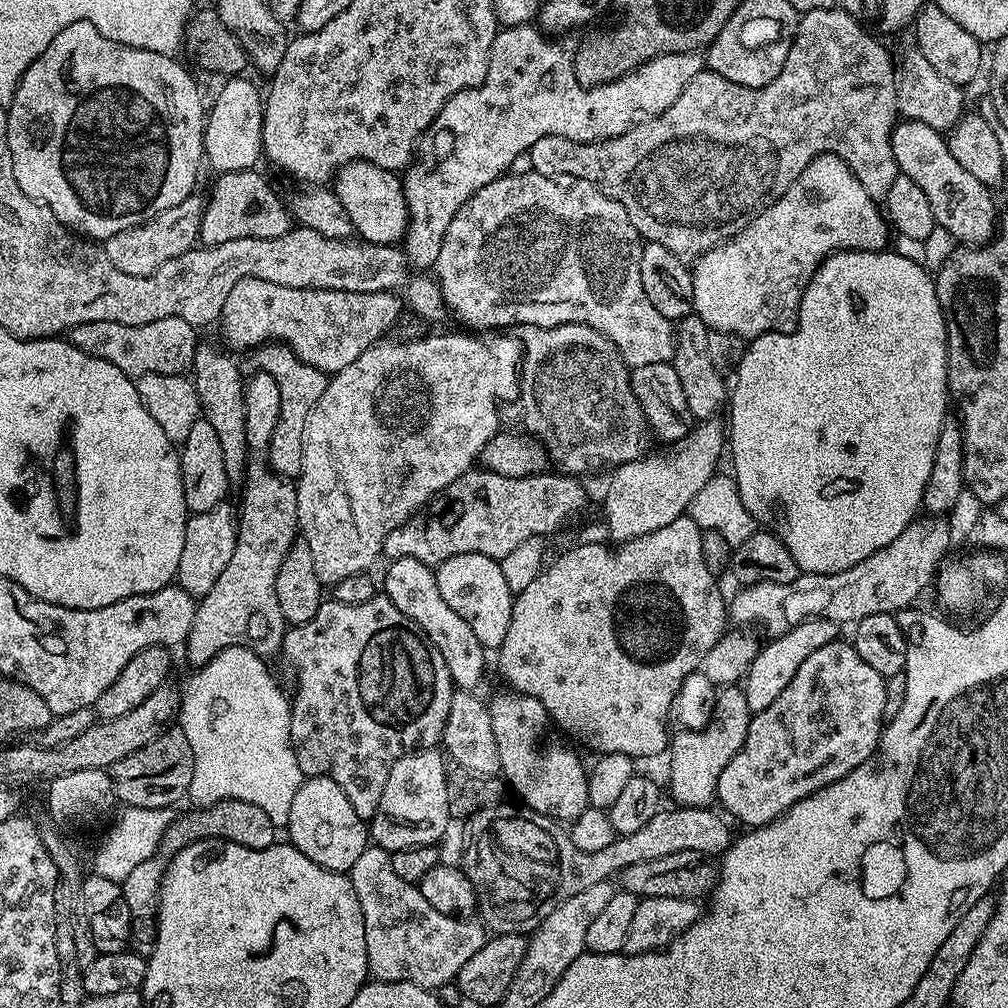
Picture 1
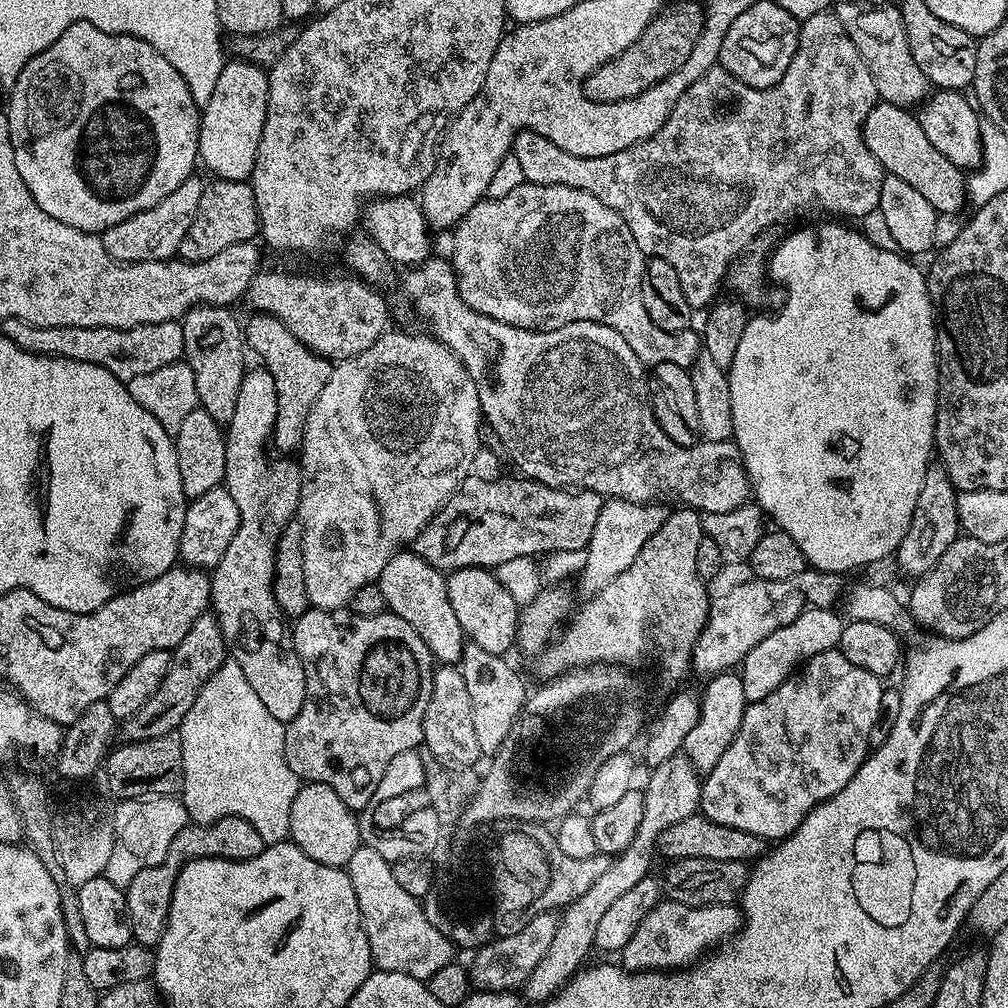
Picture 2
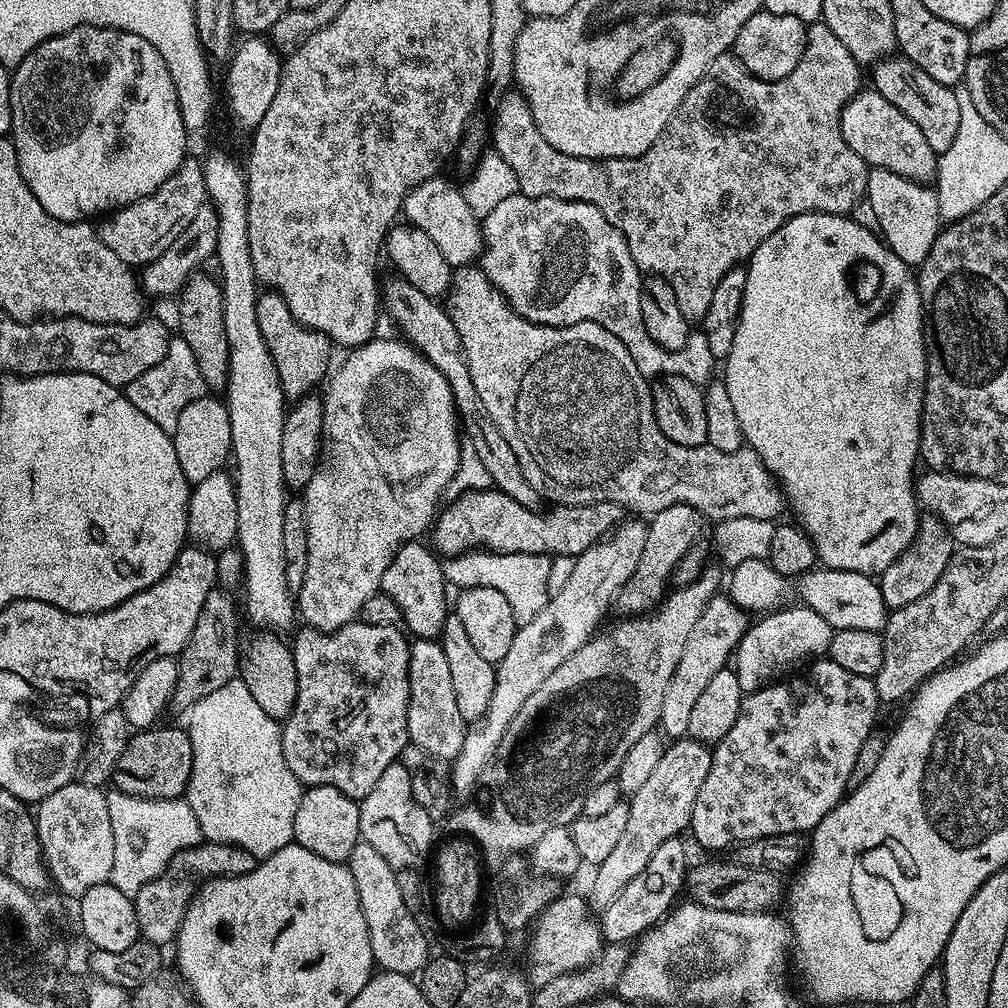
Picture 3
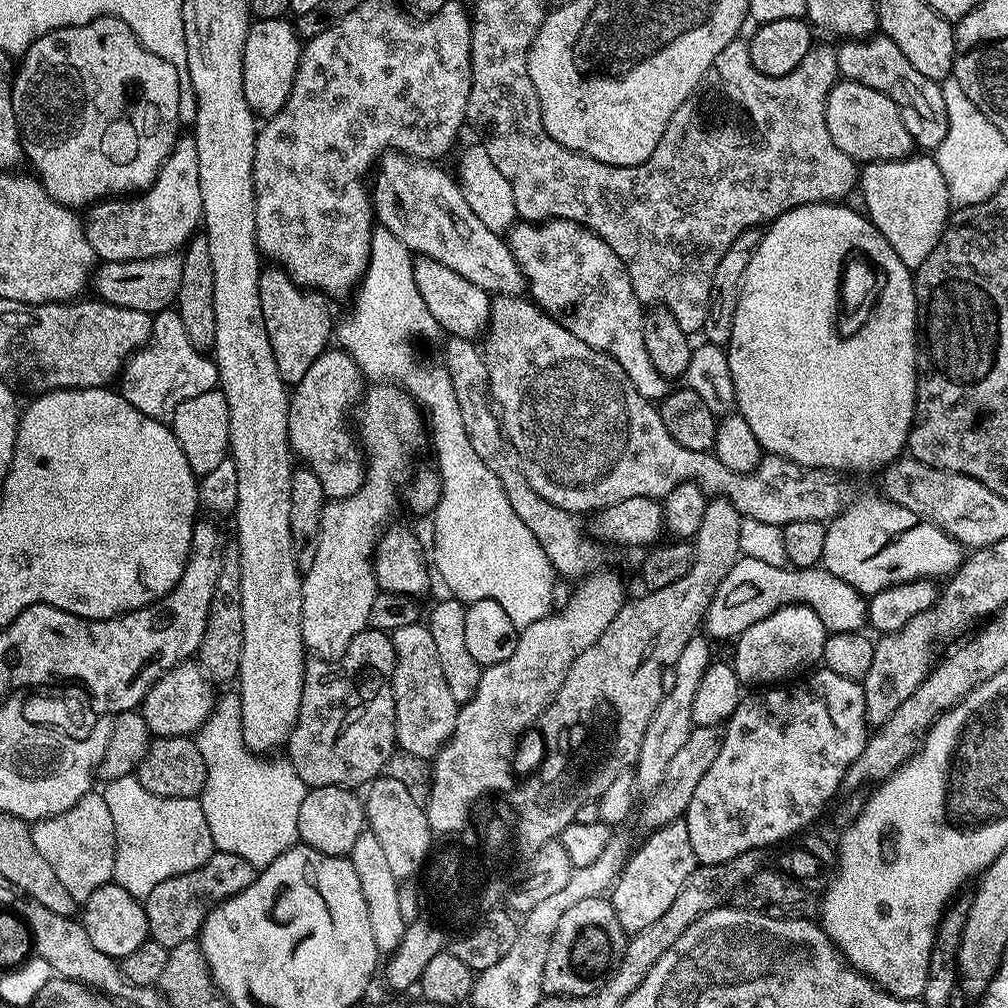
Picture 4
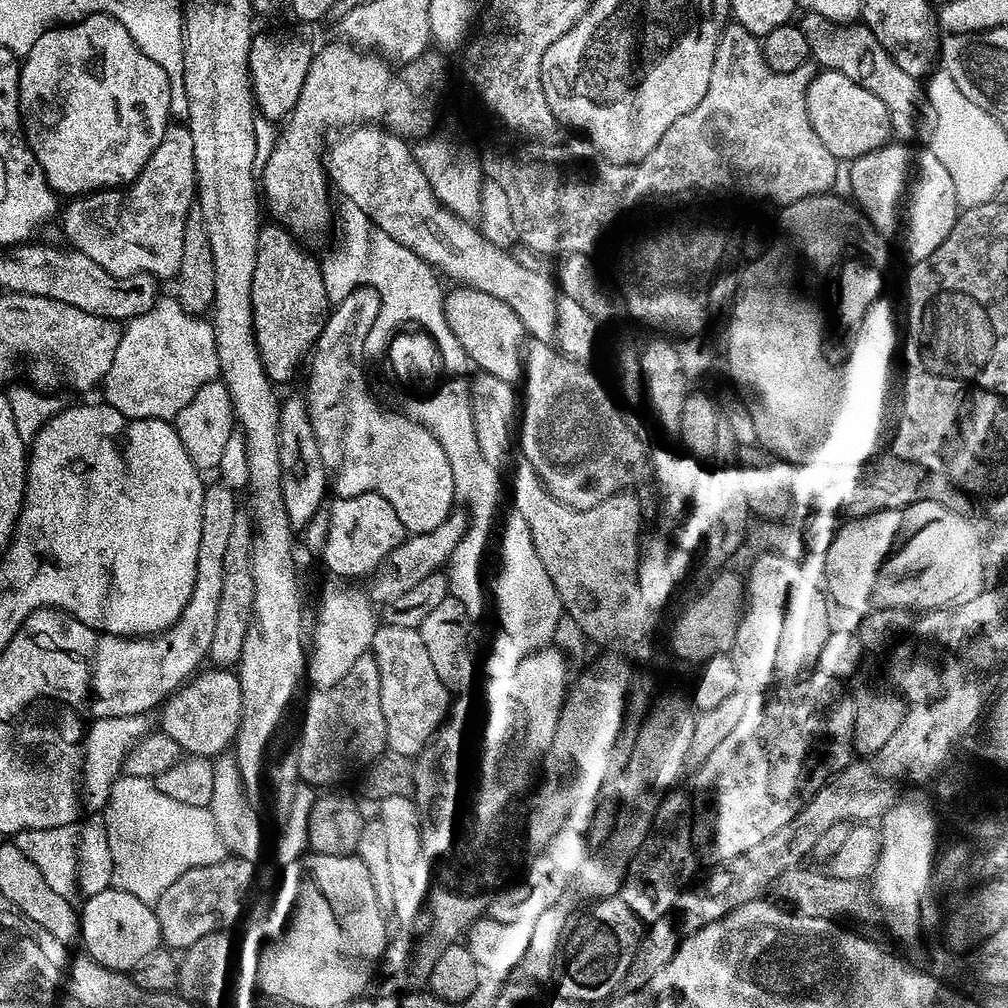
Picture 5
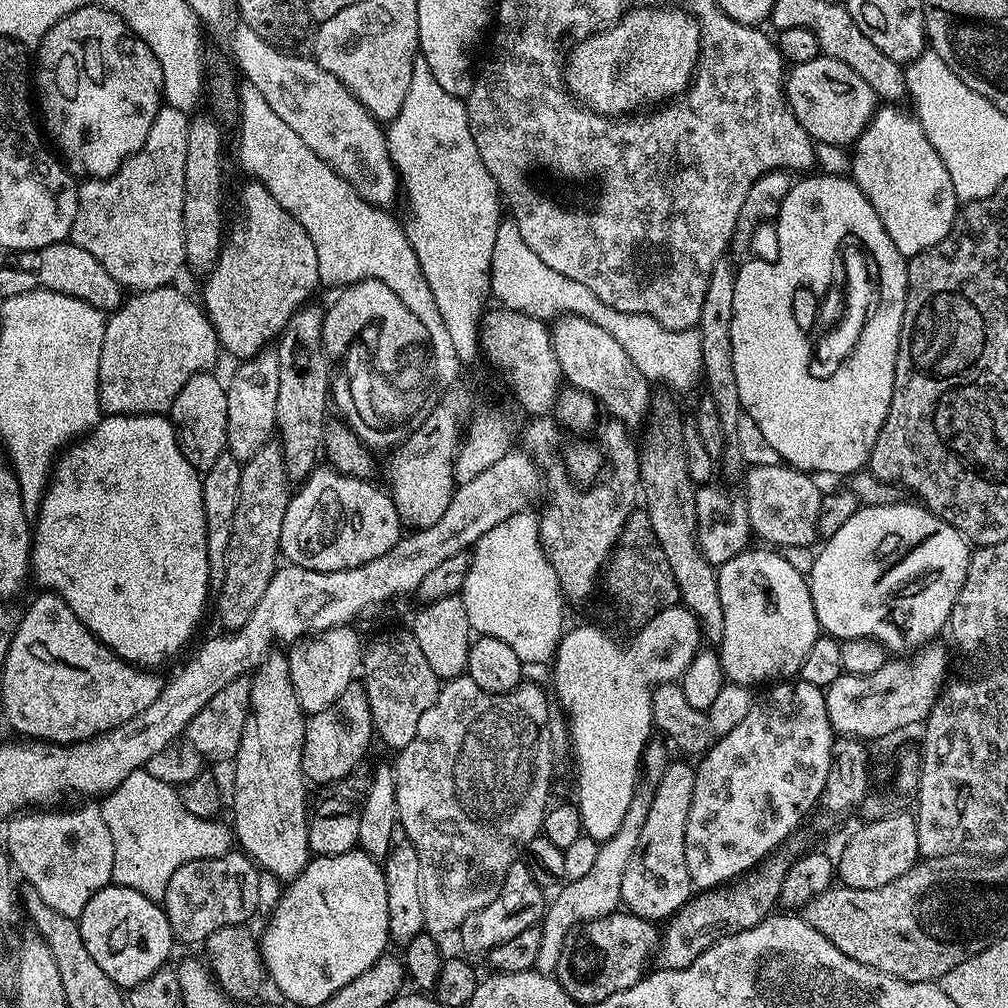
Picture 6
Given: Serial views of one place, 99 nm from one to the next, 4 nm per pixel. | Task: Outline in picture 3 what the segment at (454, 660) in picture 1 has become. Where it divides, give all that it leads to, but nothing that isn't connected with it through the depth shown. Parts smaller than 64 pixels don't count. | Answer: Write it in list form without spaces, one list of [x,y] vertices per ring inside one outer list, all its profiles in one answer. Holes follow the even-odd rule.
[[[409,542],[400,545],[390,566],[386,566],[386,574],[382,574],[380,591],[398,602],[403,627],[413,637],[422,640],[436,640],[439,637],[444,619],[450,614],[450,588],[444,579],[443,563],[427,543]]]

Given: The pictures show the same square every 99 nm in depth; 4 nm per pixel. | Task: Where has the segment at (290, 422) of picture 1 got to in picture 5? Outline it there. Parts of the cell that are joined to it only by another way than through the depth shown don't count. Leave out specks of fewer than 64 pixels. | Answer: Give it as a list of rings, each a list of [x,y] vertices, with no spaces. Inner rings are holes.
[[[275,222],[265,223],[258,234],[252,278],[252,325],[264,372],[273,382],[288,380],[295,374],[300,359],[303,356],[305,359],[311,353],[312,346],[316,343],[318,334],[324,325],[324,317],[330,308],[330,294],[324,285],[321,261],[315,260],[300,244],[303,243],[293,236],[287,228]]]

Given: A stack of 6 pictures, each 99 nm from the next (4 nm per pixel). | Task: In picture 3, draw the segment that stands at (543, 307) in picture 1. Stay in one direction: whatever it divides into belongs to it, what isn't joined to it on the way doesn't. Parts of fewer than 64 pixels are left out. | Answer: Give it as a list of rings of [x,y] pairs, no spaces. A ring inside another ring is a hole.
[[[515,194],[503,199],[488,216],[483,217],[482,231],[484,247],[478,257],[478,267],[522,318],[535,324],[548,324],[551,328],[565,328],[578,322],[594,322],[614,334],[614,338],[618,338],[618,342],[622,342],[622,346],[630,350],[634,366],[638,366],[638,370],[646,378],[681,376],[701,386],[713,379],[712,367],[717,367],[718,361],[714,354],[710,354],[710,345],[706,343],[703,331],[693,331],[686,346],[677,352],[658,346],[658,342],[654,342],[654,338],[646,334],[640,301],[640,268],[634,262],[620,229],[613,226],[594,206],[581,200],[563,200],[553,196],[534,198]]]

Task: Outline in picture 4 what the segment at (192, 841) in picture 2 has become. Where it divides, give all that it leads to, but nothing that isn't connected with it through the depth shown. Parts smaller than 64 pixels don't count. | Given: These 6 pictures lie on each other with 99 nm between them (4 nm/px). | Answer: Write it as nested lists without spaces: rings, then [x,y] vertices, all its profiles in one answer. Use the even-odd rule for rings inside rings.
[[[215,851],[212,857],[197,869],[166,878],[142,900],[149,937],[169,949],[178,946],[178,942],[196,940],[212,909],[217,908],[224,900],[229,900],[234,894],[246,890],[246,886],[254,882],[257,871],[253,864],[246,862],[246,858],[238,858],[238,854]]]

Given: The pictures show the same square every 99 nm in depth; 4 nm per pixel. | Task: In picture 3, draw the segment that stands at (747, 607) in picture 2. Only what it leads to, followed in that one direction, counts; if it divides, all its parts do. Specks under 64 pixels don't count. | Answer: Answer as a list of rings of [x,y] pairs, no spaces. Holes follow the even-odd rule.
[[[717,594],[704,608],[700,619],[695,623],[686,647],[682,649],[682,658],[678,658],[678,666],[668,680],[666,698],[662,698],[659,727],[668,738],[680,738],[685,735],[690,726],[690,713],[696,699],[702,695],[702,690],[710,683],[710,678],[718,674],[729,663],[735,653],[741,638],[749,627],[747,613],[733,603],[731,597]]]

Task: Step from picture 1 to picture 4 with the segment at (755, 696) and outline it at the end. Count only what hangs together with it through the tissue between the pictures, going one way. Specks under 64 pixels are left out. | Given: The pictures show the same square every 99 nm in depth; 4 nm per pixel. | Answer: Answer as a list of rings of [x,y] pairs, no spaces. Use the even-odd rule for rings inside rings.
[[[787,604],[778,609],[762,622],[754,622],[735,641],[736,660],[734,667],[741,685],[768,686],[780,682],[783,676],[796,672],[799,668],[807,669],[821,659],[824,654],[826,633],[821,619],[809,607],[801,604]],[[772,680],[772,681],[771,681]]]

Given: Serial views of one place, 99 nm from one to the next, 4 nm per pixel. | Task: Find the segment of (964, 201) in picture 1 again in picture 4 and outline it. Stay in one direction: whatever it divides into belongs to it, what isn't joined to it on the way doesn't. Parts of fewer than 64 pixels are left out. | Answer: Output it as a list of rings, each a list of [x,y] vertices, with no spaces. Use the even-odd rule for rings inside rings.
[[[844,79],[832,87],[826,102],[826,130],[830,130],[834,146],[857,162],[903,160],[913,155],[910,130],[906,130],[896,103],[886,94],[862,86],[858,80]]]

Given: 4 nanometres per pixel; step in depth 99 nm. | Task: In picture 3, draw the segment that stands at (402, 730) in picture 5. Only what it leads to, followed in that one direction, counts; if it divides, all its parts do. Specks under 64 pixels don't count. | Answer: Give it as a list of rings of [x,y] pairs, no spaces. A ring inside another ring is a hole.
[[[418,638],[409,645],[409,648],[411,650],[411,658],[410,670],[408,671],[408,677],[410,678],[410,702],[407,708],[408,739],[433,759],[439,760],[440,758],[445,760],[445,762],[450,762],[456,758],[458,751],[462,748],[467,727],[455,701],[454,686],[451,685],[451,673],[447,665],[446,654],[442,653],[440,643],[436,640]]]

